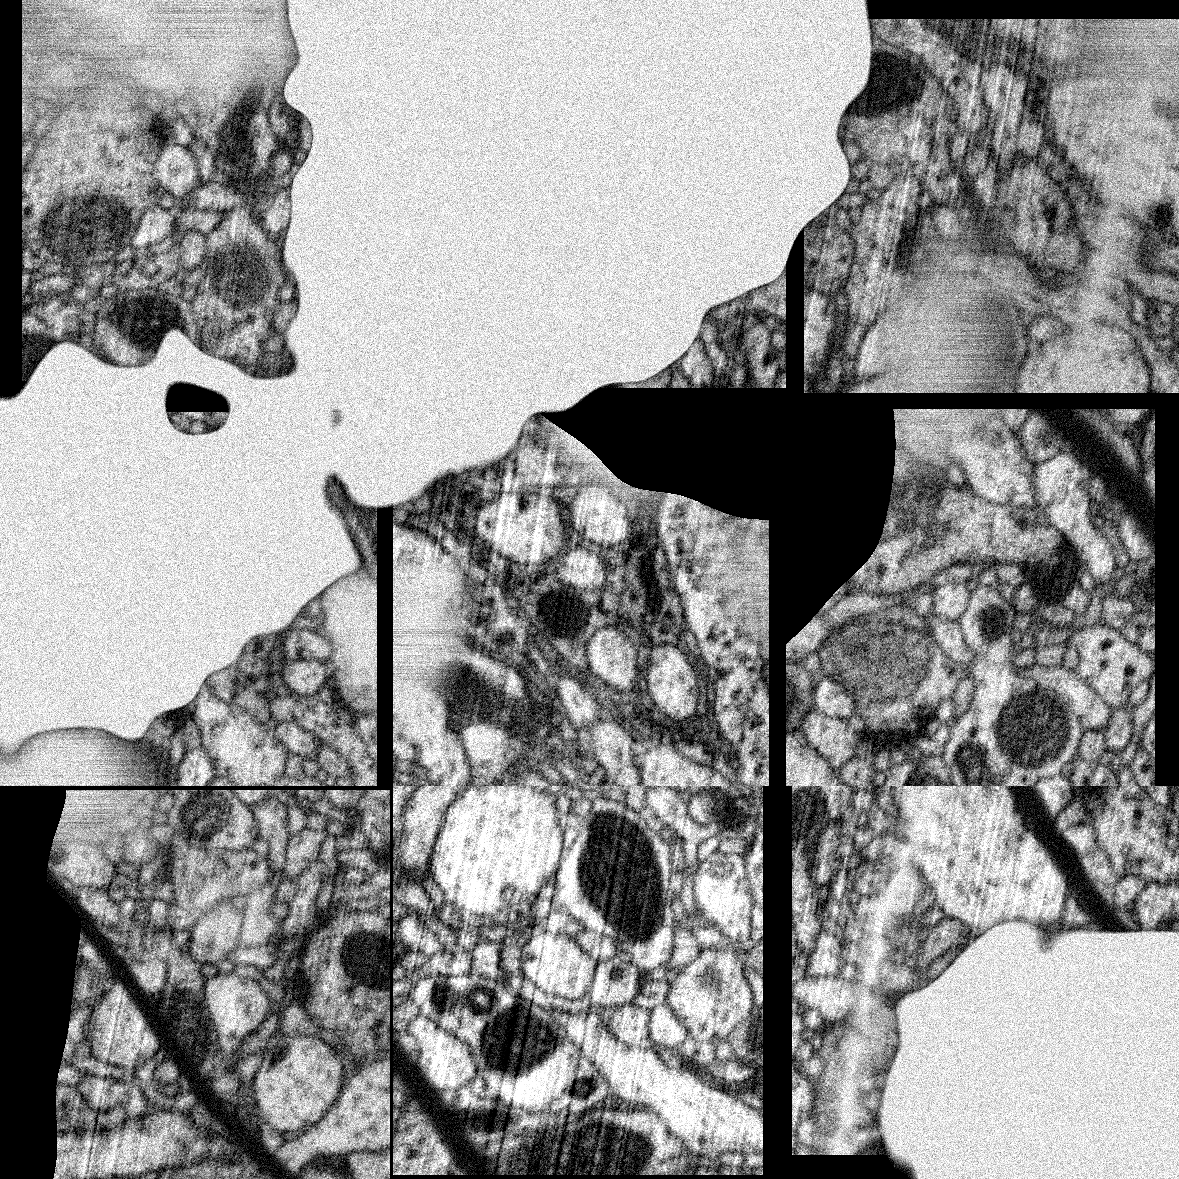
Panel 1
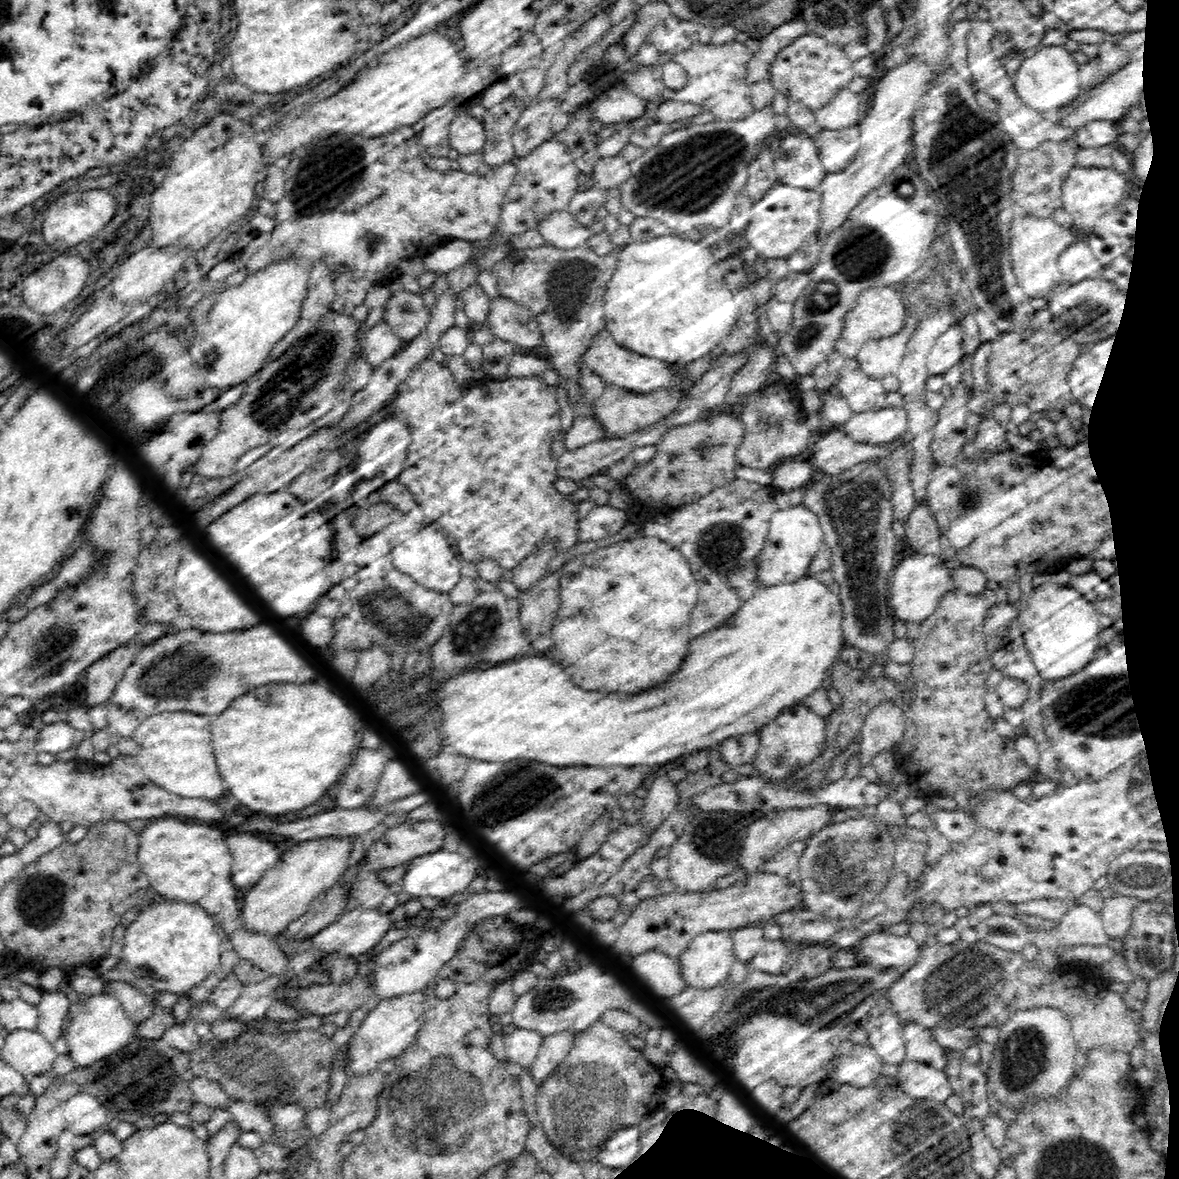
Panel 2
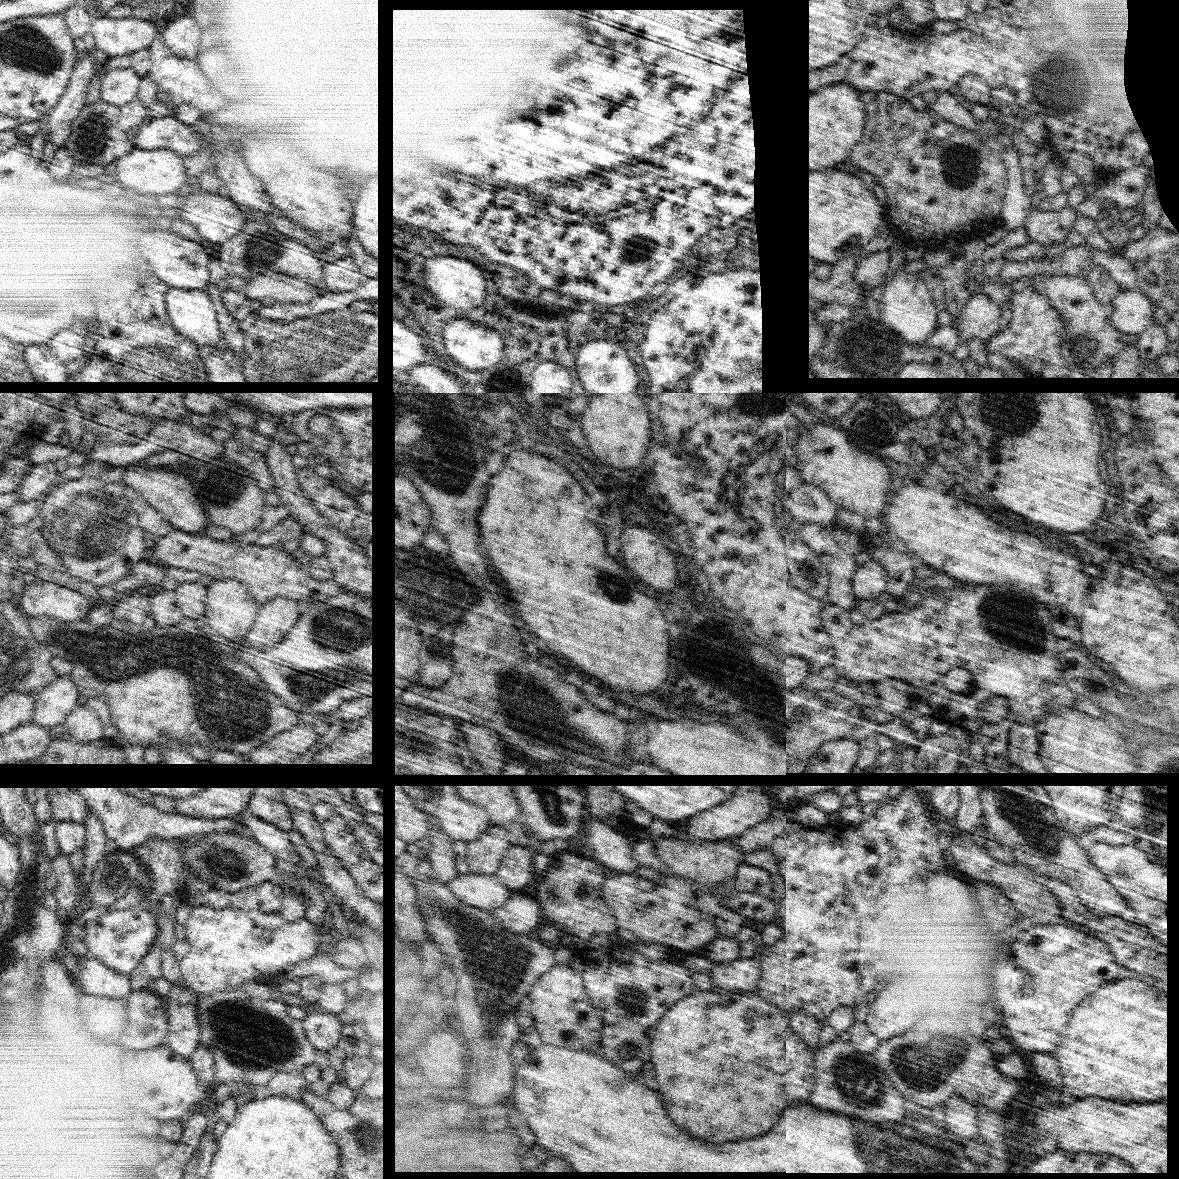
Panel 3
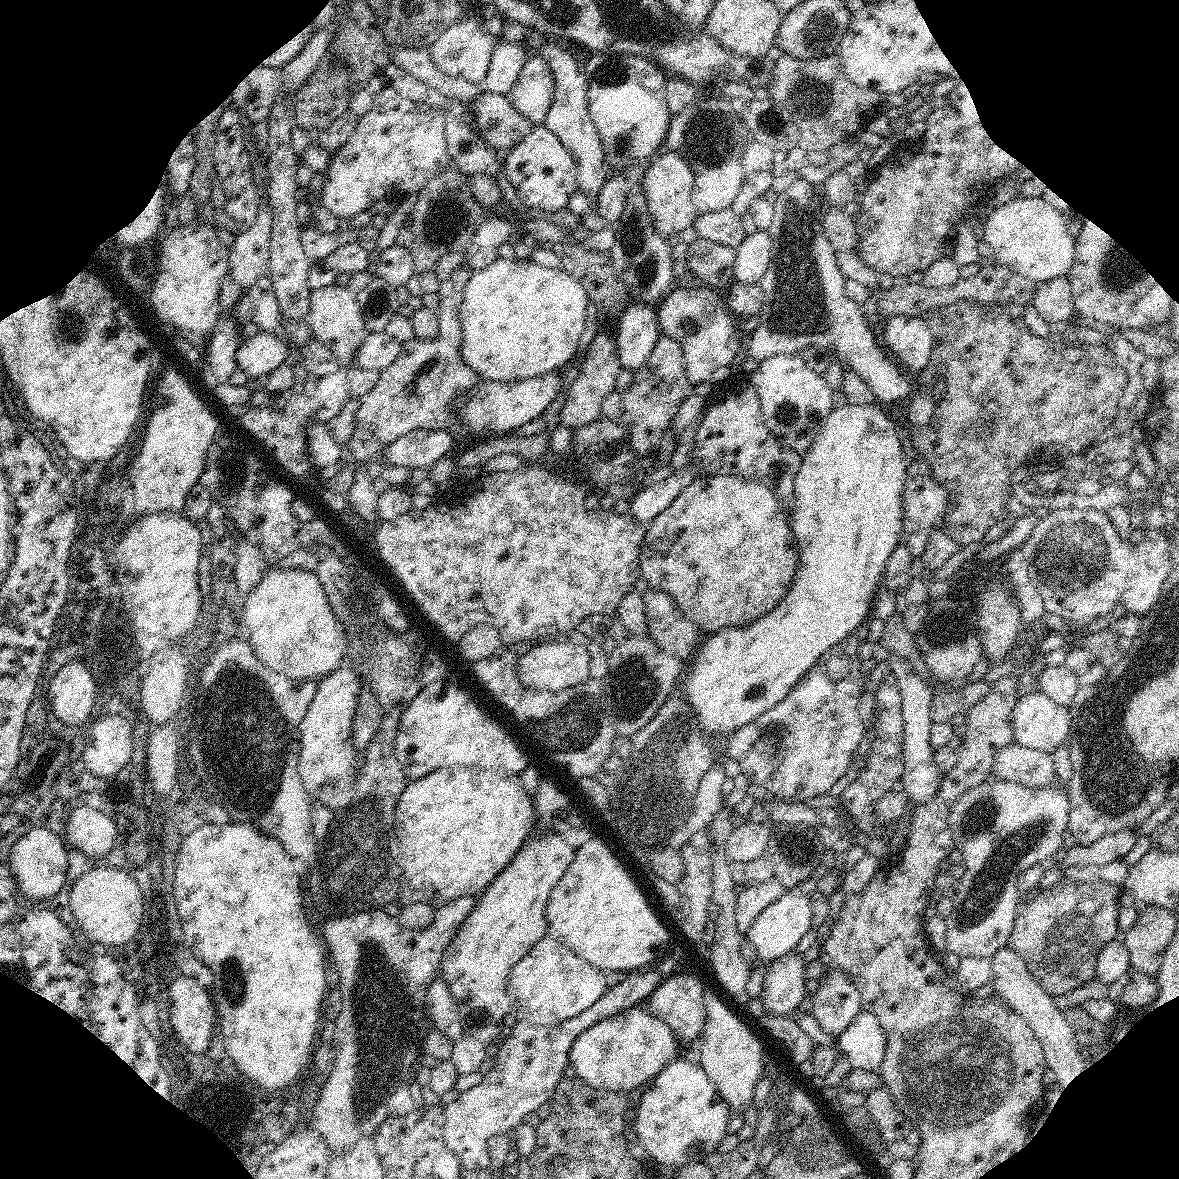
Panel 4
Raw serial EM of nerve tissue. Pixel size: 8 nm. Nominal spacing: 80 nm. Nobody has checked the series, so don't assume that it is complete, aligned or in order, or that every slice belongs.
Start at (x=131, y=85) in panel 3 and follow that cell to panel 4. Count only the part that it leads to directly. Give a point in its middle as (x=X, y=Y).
(x=748, y=842)

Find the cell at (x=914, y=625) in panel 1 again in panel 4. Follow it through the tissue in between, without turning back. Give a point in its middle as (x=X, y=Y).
(x=1060, y=932)

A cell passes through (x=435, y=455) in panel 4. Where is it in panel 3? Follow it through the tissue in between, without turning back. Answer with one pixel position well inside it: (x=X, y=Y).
(x=832, y=762)

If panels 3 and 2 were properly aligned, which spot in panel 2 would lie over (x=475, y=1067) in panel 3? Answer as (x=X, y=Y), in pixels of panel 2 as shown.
(x=877, y=605)

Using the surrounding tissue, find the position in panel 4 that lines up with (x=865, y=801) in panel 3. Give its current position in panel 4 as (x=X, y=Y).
(x=413, y=503)

